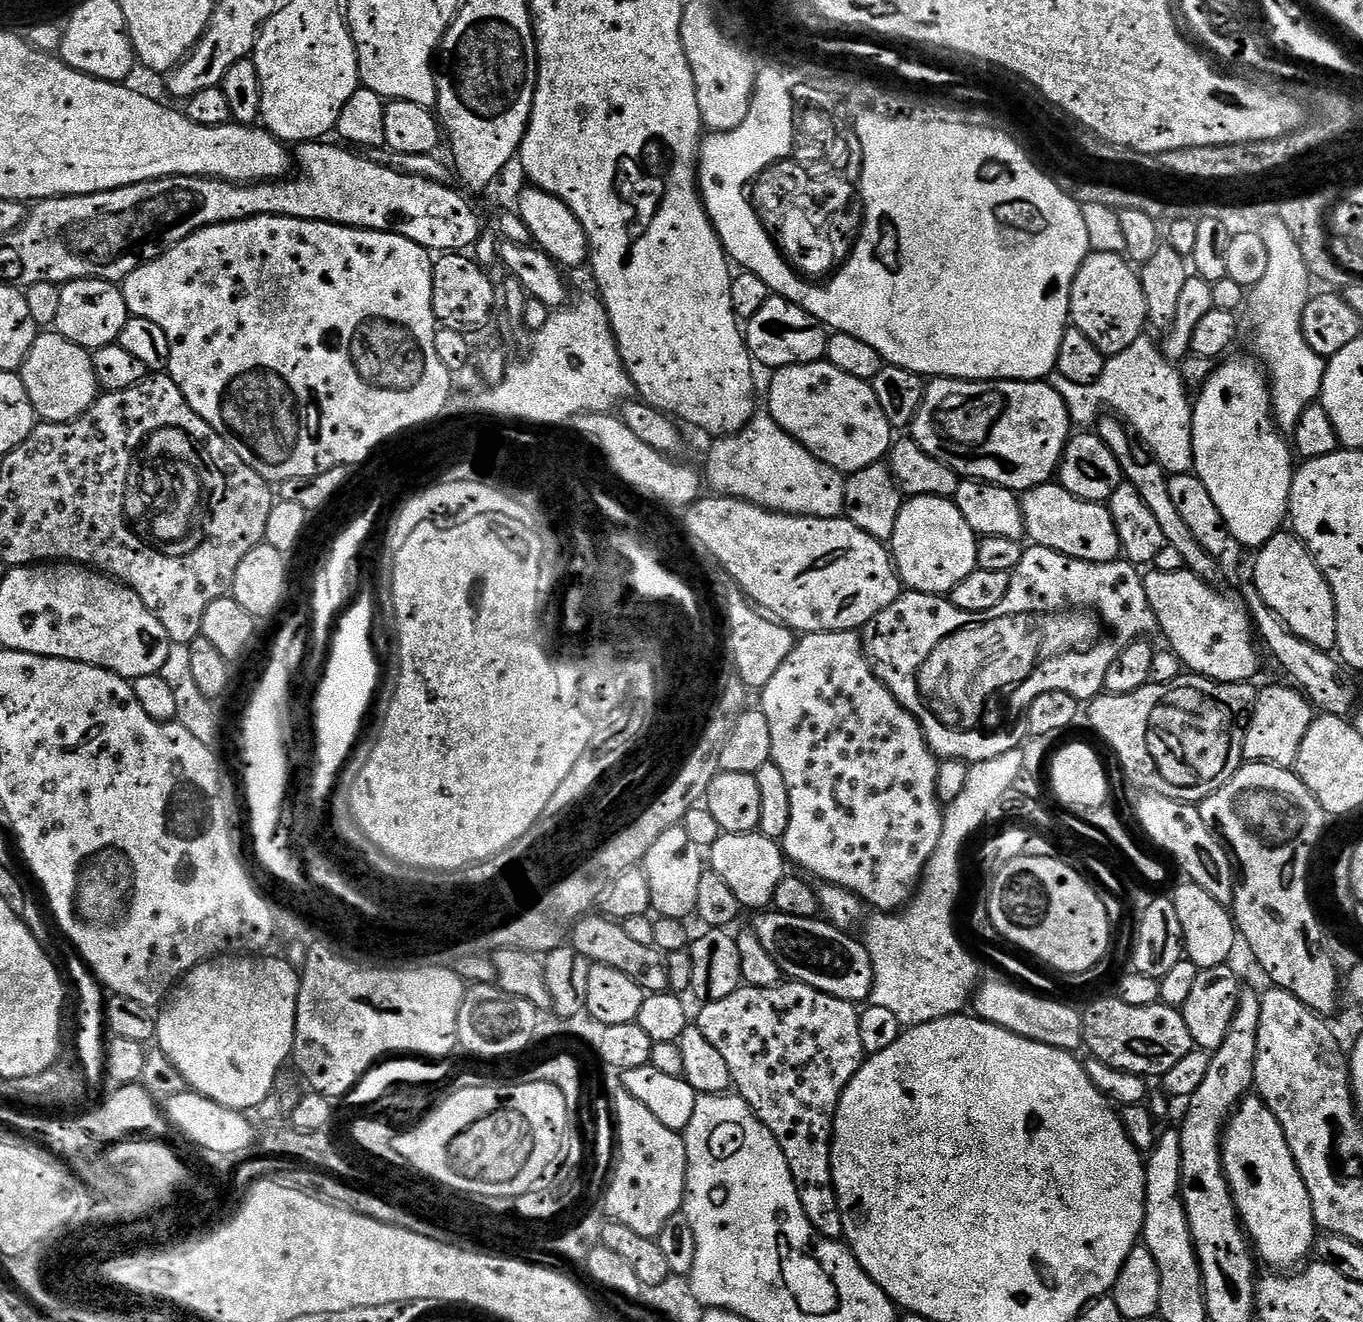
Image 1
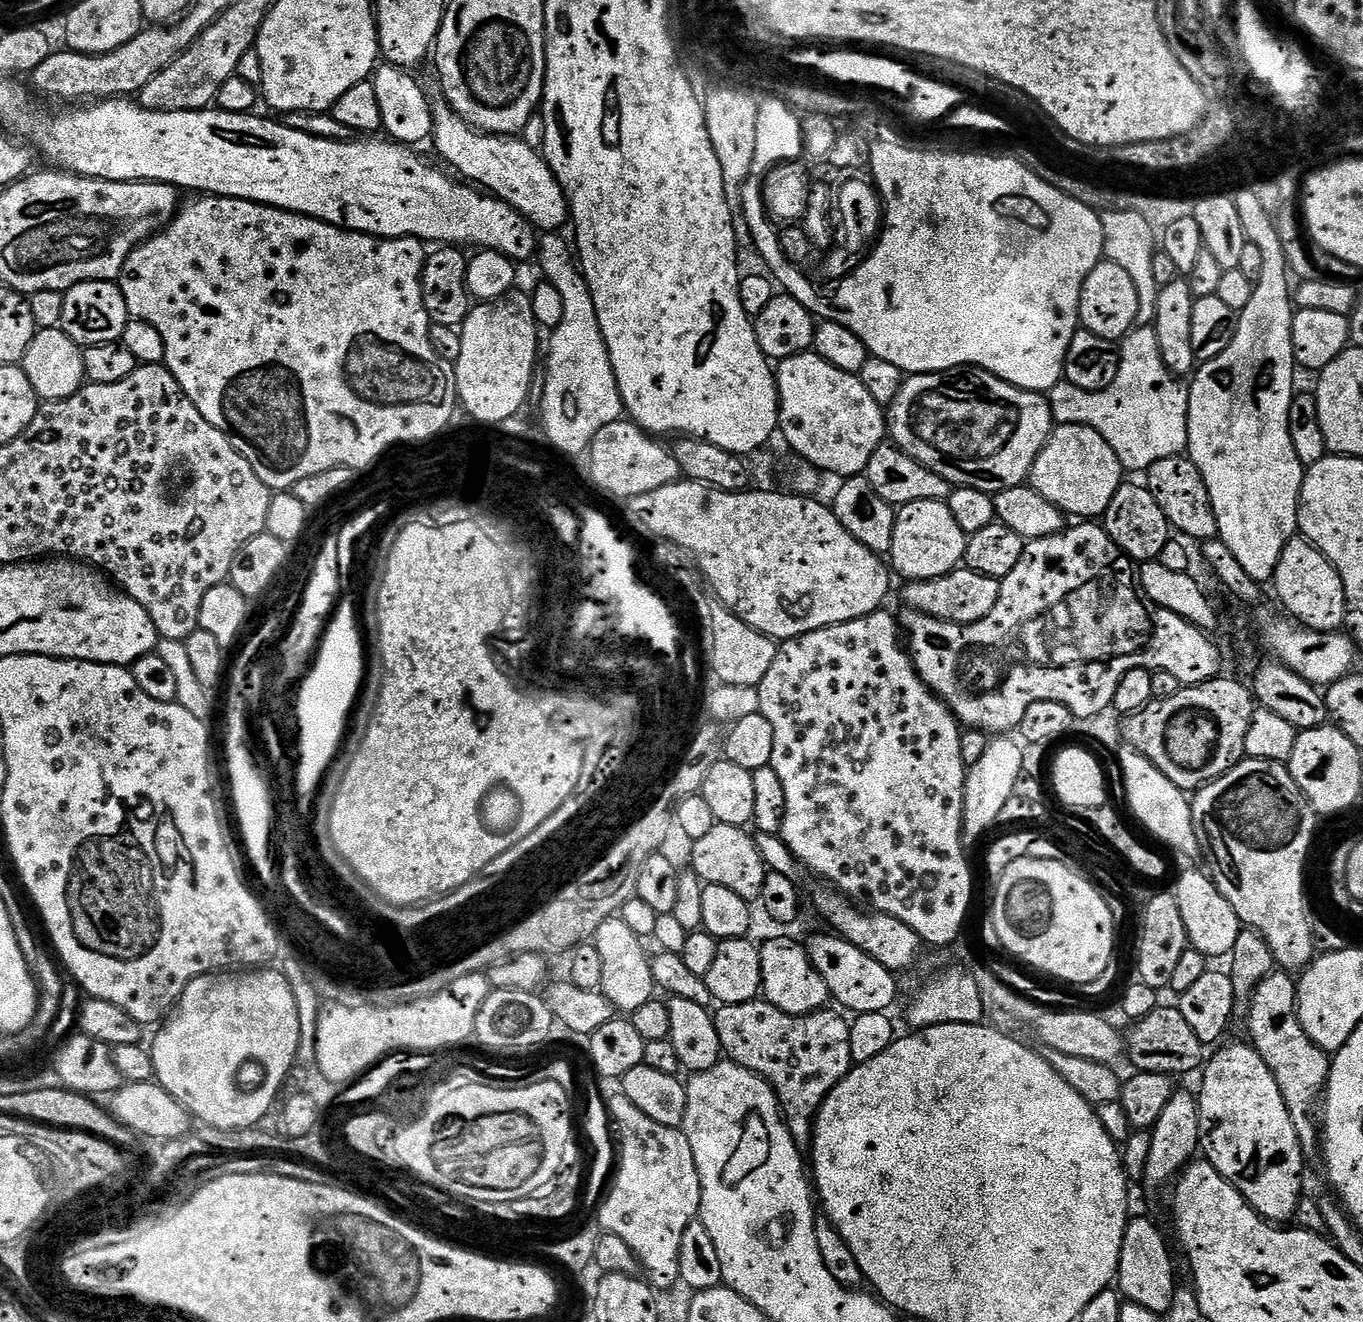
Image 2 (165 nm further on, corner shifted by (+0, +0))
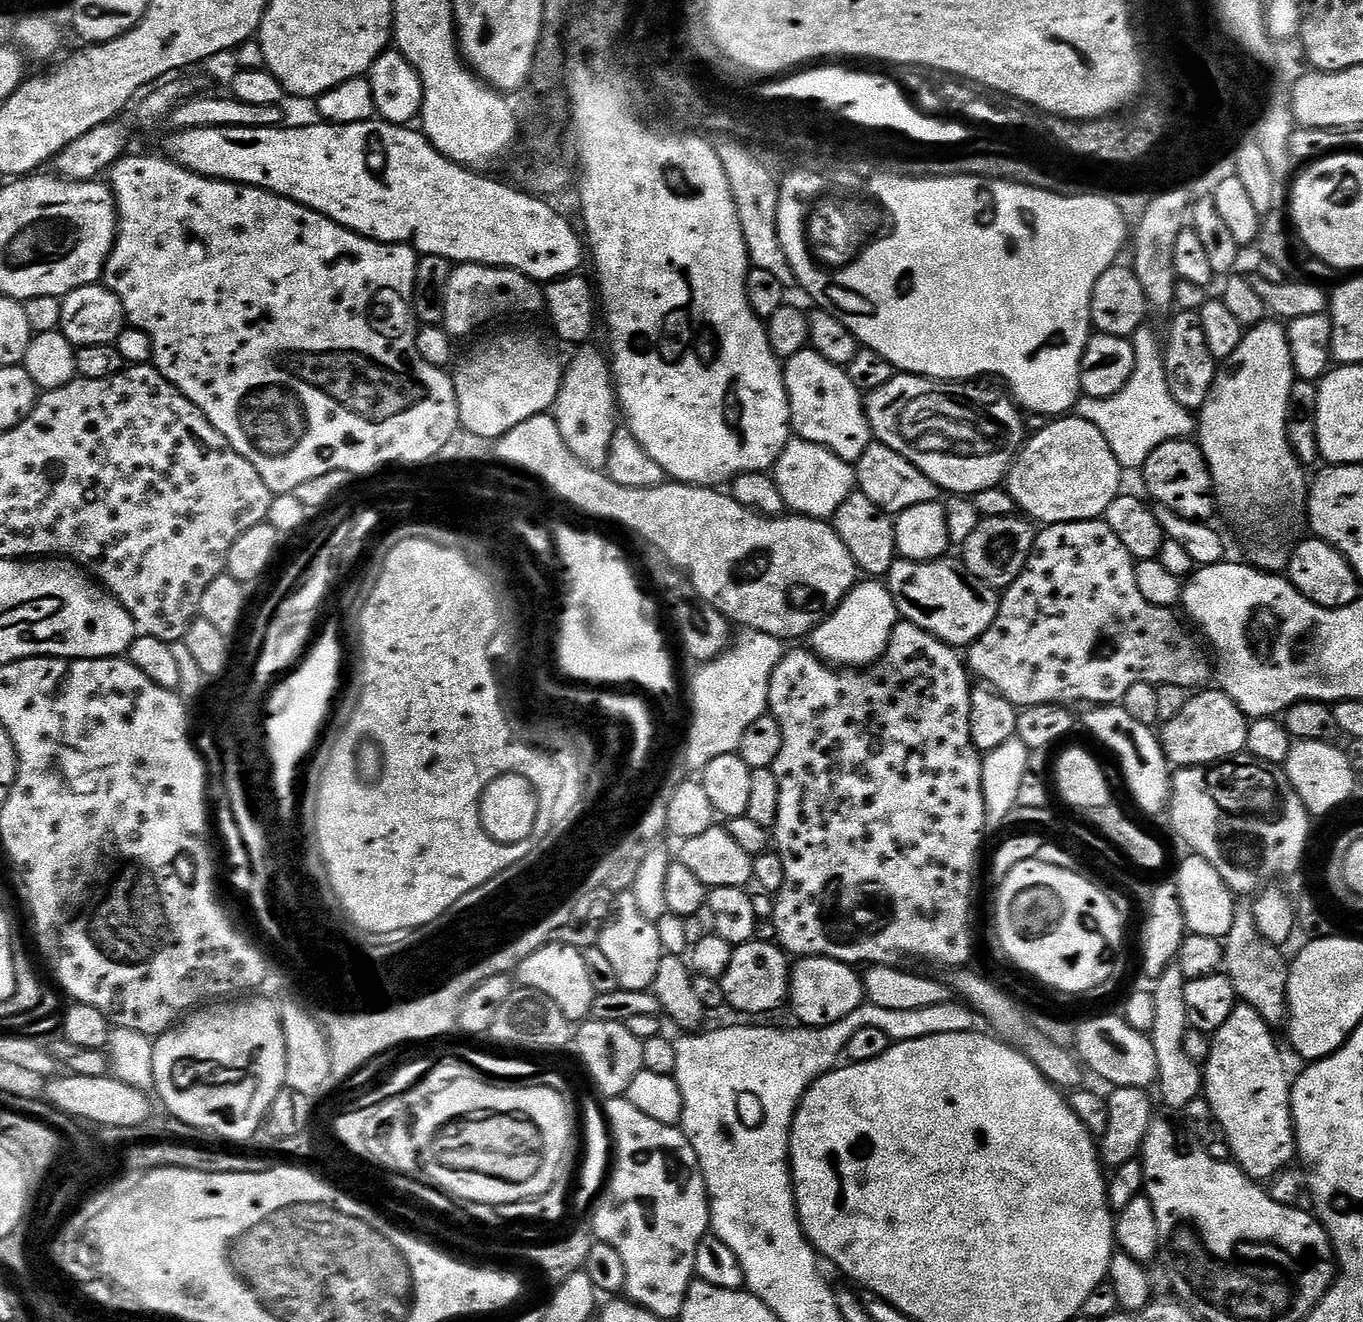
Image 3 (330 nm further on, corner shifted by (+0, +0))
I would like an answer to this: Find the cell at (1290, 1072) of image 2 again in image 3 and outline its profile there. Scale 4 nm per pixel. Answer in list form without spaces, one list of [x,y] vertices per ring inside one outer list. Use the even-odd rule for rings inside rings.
[[[1237,907],[1234,914],[1234,926],[1230,926],[1230,934],[1224,937],[1224,966],[1223,971],[1230,978],[1237,997],[1243,1003],[1248,1004],[1266,1023],[1279,1026],[1288,1018],[1288,969],[1289,961],[1284,961],[1284,956],[1279,947],[1266,938],[1258,930],[1258,922],[1254,922],[1254,914],[1251,907]]]

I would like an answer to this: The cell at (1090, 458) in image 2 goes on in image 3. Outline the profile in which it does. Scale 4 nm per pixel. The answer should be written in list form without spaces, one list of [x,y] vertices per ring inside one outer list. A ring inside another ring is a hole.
[[[1065,414],[1045,424],[1048,425],[1041,432],[1027,437],[1008,470],[1006,490],[1012,495],[1012,501],[1025,517],[1036,522],[1041,520],[1039,523],[1044,526],[1101,519],[1106,506],[1110,506],[1110,502],[1114,502],[1114,498],[1122,492],[1122,469],[1118,458],[1114,458],[1114,450],[1110,450],[1110,442],[1102,438],[1102,430],[1098,430],[1098,426],[1086,422],[1079,414]]]

